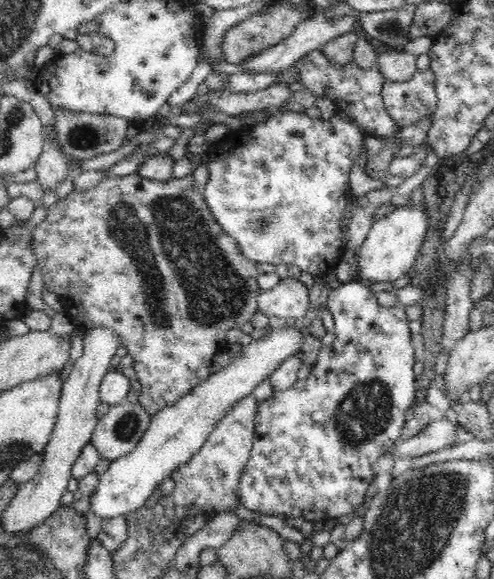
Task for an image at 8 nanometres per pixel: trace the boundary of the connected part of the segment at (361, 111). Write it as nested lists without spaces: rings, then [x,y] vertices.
[[[322,49],[309,52],[307,56],[297,60],[293,64],[300,73],[299,82],[303,83],[304,90],[309,91],[311,95],[324,96],[324,92],[332,96],[332,102],[335,105],[335,112],[345,112],[363,131],[376,137],[393,137],[403,126],[397,126],[395,121],[389,116],[388,109],[382,98],[382,86],[384,76],[377,66],[363,70],[359,68],[354,60],[349,62],[343,68],[335,68],[322,53]]]

